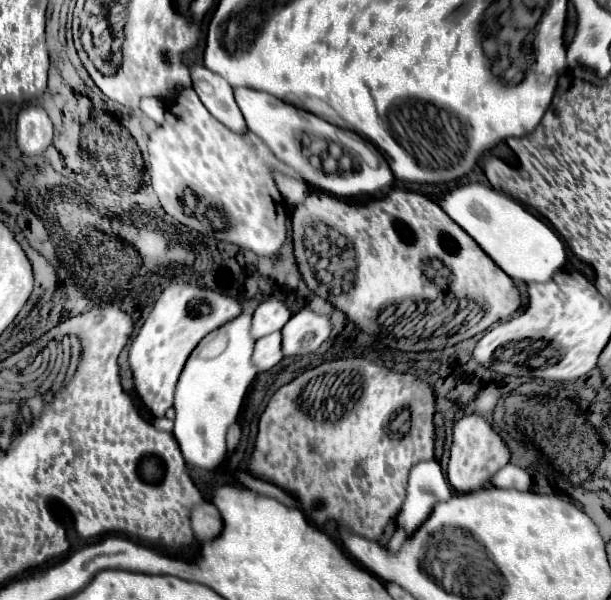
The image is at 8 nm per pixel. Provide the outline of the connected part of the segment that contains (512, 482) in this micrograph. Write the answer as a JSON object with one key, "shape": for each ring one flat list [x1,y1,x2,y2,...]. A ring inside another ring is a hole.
{"shape":[[509,463,503,469,499,469,499,473,495,473,495,477,491,477,491,485,499,487,499,489,527,491,531,487,531,477,525,469]]}

